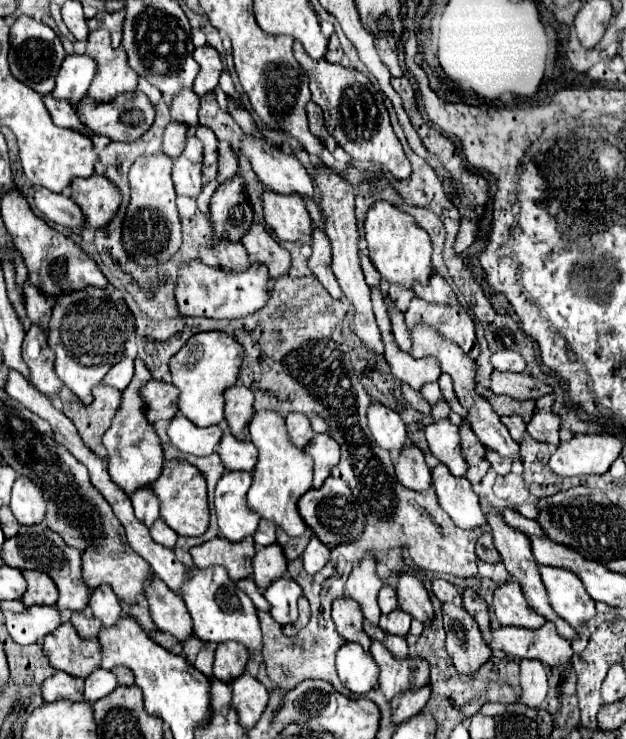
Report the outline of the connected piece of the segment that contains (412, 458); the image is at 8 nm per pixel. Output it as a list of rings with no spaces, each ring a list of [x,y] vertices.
[[[406,444],[400,450],[394,468],[396,468],[396,478],[406,488],[420,492],[426,492],[430,488],[430,468],[426,466],[424,454],[416,444]]]

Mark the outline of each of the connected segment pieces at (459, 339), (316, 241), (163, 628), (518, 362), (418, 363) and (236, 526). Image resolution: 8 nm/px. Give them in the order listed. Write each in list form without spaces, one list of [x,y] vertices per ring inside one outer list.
[[[414,296],[408,310],[404,312],[404,316],[406,316],[408,328],[412,328],[418,322],[428,324],[428,326],[436,328],[440,334],[456,340],[456,344],[460,344],[460,348],[466,350],[466,354],[472,360],[478,358],[480,346],[476,340],[474,320],[462,308],[460,302],[456,302],[456,304],[434,304],[434,302],[426,302],[426,300]]]
[[[316,228],[314,234],[312,234],[312,256],[308,260],[308,266],[312,268],[316,278],[324,284],[324,288],[330,292],[330,296],[334,300],[340,300],[342,298],[342,290],[340,290],[338,282],[336,282],[336,276],[332,274],[330,258],[332,258],[330,240],[328,240],[324,230]]]
[[[152,578],[144,584],[144,594],[150,604],[150,614],[160,632],[170,632],[176,640],[192,636],[190,612],[180,594],[166,588],[160,578]]]
[[[504,350],[504,352],[496,352],[492,354],[492,366],[496,370],[510,370],[510,372],[524,372],[526,370],[526,360],[512,350]]]
[[[372,288],[372,304],[382,342],[386,346],[384,356],[392,368],[392,374],[402,382],[408,382],[414,390],[420,390],[428,382],[436,382],[442,374],[442,368],[436,358],[412,358],[406,352],[402,352],[400,346],[396,344],[380,288]]]
[[[226,472],[216,484],[216,516],[218,526],[224,538],[240,542],[246,536],[252,536],[258,528],[260,516],[248,508],[246,492],[252,484],[248,472]]]

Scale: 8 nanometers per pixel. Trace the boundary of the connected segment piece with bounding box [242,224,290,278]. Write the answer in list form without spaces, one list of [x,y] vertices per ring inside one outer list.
[[[252,224],[250,230],[242,238],[242,244],[246,246],[246,250],[254,262],[268,266],[272,278],[278,278],[284,272],[288,272],[290,252],[286,248],[282,248],[270,236],[270,232],[266,230],[264,224]]]

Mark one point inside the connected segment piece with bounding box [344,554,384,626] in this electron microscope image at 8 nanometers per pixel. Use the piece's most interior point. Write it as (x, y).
(363, 584)

